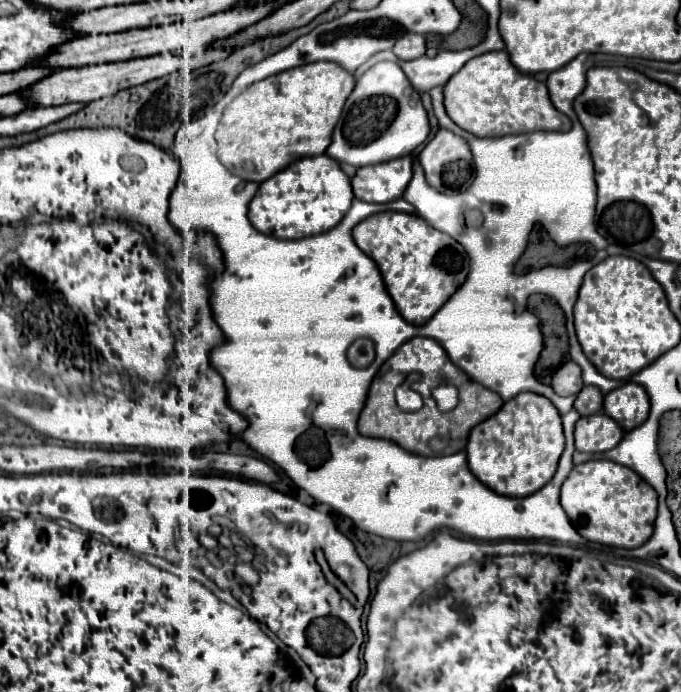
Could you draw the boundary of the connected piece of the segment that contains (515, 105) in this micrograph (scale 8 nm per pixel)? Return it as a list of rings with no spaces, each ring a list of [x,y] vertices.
[[[506,50],[472,58],[444,86],[444,106],[448,116],[466,132],[480,138],[526,134],[534,130],[570,130],[570,120],[554,108],[544,82],[534,80],[514,68]]]

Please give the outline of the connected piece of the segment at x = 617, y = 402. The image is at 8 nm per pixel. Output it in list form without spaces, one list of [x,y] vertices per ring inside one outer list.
[[[626,382],[604,396],[604,412],[612,416],[626,432],[640,426],[648,418],[648,394],[642,386]]]

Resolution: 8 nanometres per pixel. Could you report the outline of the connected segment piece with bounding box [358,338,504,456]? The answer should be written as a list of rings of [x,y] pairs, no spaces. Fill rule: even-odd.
[[[412,338],[412,340],[404,342],[404,346],[400,346],[392,358],[386,360],[384,368],[372,382],[366,406],[358,420],[358,432],[362,436],[392,440],[398,446],[402,446],[404,450],[420,454],[420,456],[448,456],[448,454],[460,452],[466,446],[470,430],[476,424],[480,424],[482,420],[486,420],[488,416],[496,414],[502,404],[504,404],[504,400],[496,392],[484,388],[482,384],[468,378],[468,374],[464,374],[460,368],[456,368],[450,362],[444,348],[436,340]],[[410,374],[420,374],[420,378],[410,384],[410,388],[416,390],[424,402],[424,406],[416,412],[404,412],[394,402],[394,390],[400,384],[404,384]],[[442,378],[446,378],[450,384],[454,384],[460,392],[460,402],[452,410],[452,416],[440,412],[432,398],[432,390],[442,382]]]

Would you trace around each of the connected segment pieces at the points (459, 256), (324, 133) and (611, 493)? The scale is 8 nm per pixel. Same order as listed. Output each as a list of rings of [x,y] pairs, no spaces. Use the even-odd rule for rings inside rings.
[[[380,212],[368,216],[354,226],[352,238],[356,246],[378,264],[382,280],[398,312],[414,326],[428,322],[434,312],[452,296],[452,292],[456,292],[456,288],[466,280],[468,256],[464,248],[450,236],[434,230],[418,214]]]
[[[312,62],[248,86],[224,110],[216,130],[220,162],[232,174],[260,184],[286,168],[288,152],[298,158],[324,154],[354,84],[356,78],[340,64]]]
[[[590,460],[574,466],[562,484],[560,504],[580,536],[606,546],[638,548],[654,530],[656,490],[634,470],[610,460]]]

